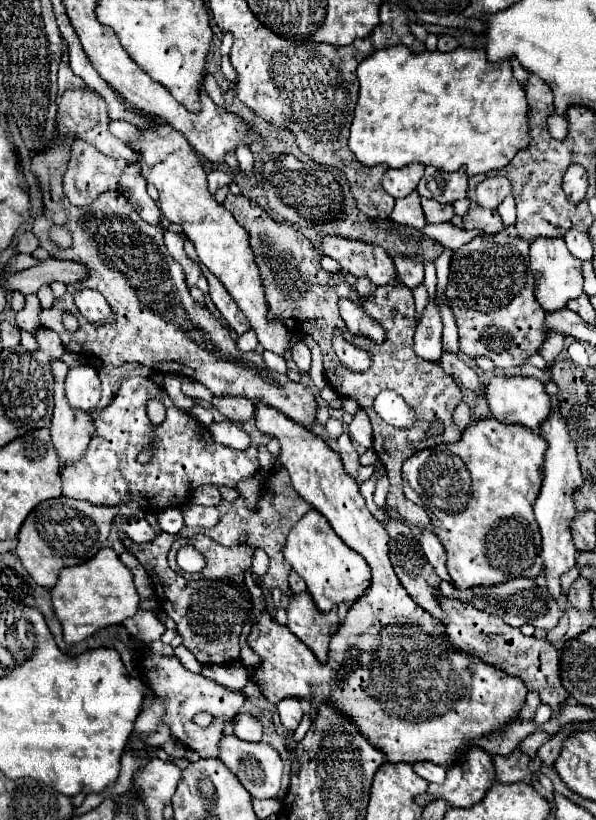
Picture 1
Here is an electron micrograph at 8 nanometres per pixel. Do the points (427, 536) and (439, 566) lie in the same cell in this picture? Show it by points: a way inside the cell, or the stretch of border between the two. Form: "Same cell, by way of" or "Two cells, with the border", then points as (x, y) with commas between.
Same cell, by way of (434, 552)

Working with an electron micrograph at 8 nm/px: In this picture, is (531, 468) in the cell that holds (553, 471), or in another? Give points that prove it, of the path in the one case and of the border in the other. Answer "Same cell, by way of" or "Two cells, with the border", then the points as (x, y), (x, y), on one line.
Two cells, with the border (538, 432), (549, 444), (545, 455), (542, 487), (533, 507), (541, 534), (541, 550)

